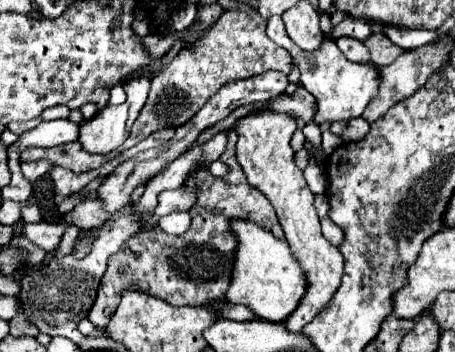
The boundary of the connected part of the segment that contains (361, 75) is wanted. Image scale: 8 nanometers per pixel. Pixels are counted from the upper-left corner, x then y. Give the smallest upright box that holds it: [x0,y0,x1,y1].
[267,16,381,124]

